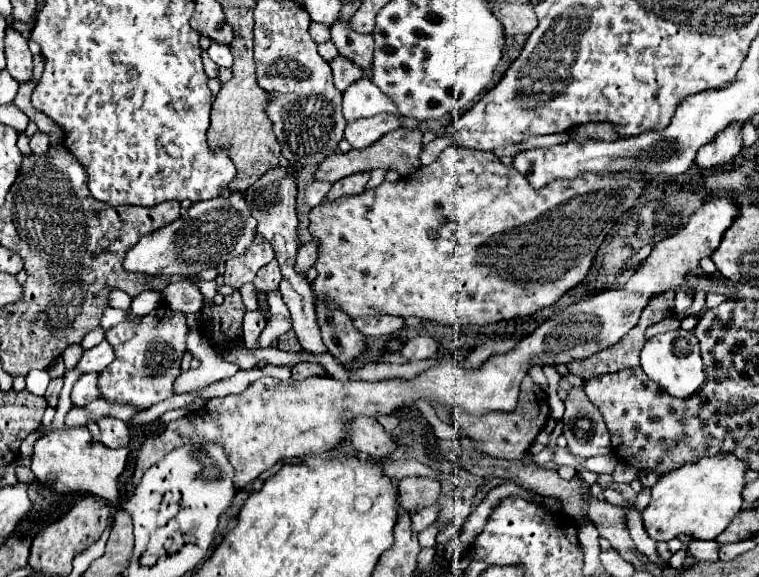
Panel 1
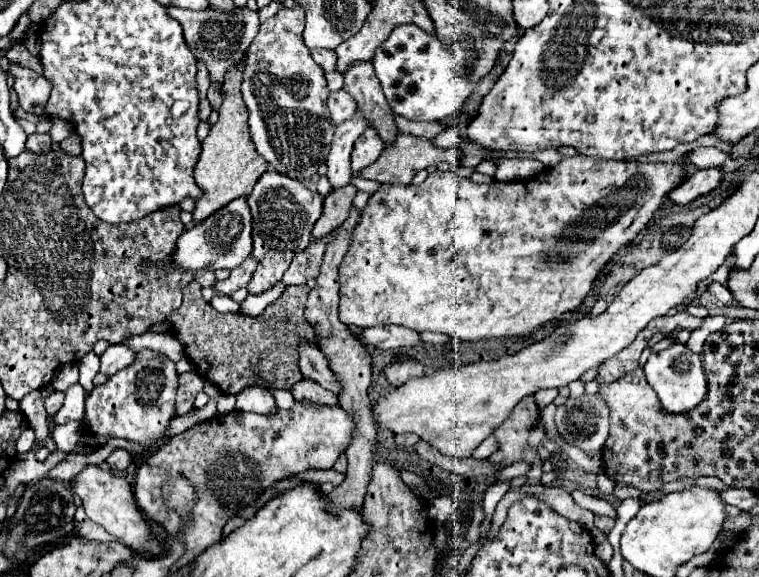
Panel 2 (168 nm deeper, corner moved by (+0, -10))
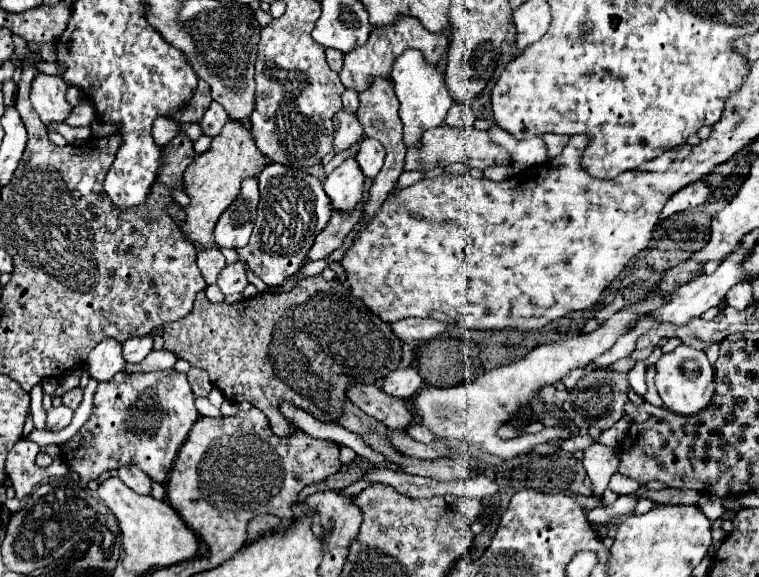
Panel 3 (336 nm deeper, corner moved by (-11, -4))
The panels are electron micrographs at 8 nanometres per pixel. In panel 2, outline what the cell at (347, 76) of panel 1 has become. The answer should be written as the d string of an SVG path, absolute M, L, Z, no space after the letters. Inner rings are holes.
M344 90L330 92L328 110L330 110L334 124L340 124L352 116L352 112L356 110L356 102L352 102L352 98L348 98L348 92L344 92Z

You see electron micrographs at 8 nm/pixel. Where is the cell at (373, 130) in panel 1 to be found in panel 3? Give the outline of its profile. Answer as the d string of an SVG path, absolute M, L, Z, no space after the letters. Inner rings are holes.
M365 138L363 140L361 150L355 156L361 172L367 178L375 178L379 174L379 170L383 166L383 158L385 158L385 148L377 140L371 140L371 138Z

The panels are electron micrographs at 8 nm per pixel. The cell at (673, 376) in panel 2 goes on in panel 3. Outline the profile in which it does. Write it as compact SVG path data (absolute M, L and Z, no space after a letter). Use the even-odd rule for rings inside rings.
M677 346L671 354L663 354L659 362L655 364L657 374L655 374L655 388L665 404L675 414L683 416L693 416L699 410L707 408L715 394L715 382L713 382L713 368L705 356L705 352L699 352L689 346Z

